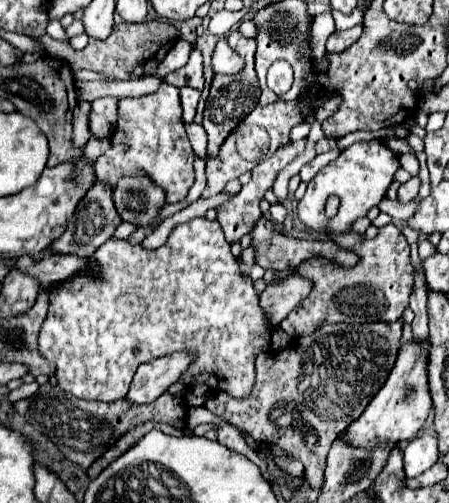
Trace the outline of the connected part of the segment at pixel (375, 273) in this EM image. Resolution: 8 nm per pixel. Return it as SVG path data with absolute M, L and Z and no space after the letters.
M387 224L379 228L375 238L363 240L349 250L353 250L359 256L353 268L337 266L335 262L329 262L329 258L313 258L309 262L301 262L301 266L297 268L297 272L303 278L313 282L313 288L309 296L297 308L293 308L287 314L287 318L279 324L291 338L311 334L315 326L321 322L395 322L403 316L405 308L409 306L409 296L413 290L413 266L409 262L409 244L405 236L393 224Z

